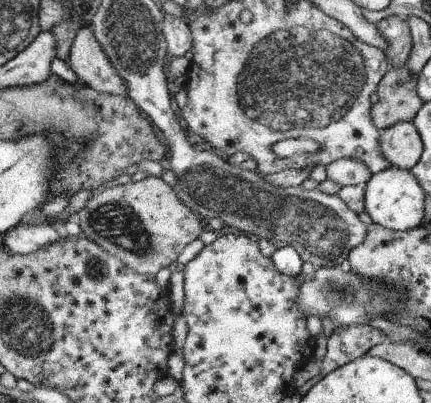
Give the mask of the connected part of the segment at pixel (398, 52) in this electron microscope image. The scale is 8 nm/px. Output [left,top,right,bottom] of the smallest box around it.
[376,16,413,67]

